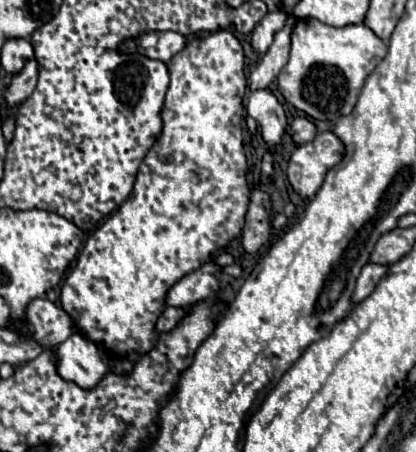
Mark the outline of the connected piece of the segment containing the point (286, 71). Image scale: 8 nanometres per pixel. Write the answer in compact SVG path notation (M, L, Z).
M301 18L295 24L291 36L291 58L277 76L277 88L287 102L291 102L297 110L305 112L315 120L337 122L341 116L351 114L357 104L359 92L365 84L365 78L375 70L375 66L385 58L387 46L369 30L365 24L349 24L343 28L327 26L315 18Z

